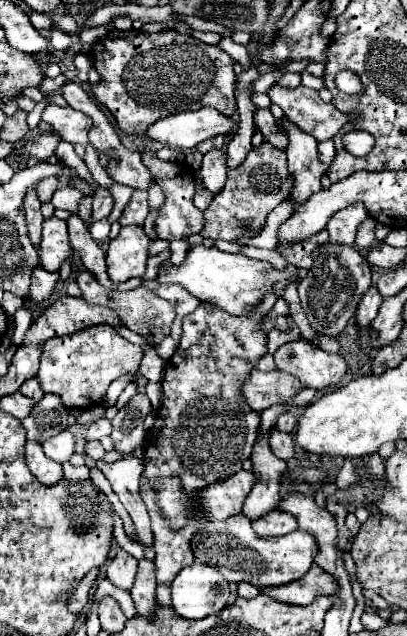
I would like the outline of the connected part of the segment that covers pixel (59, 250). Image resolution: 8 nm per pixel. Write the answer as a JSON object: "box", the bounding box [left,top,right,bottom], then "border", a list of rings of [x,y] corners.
{"box":[39,217,73,271],"border":[[[51,217],[43,223],[43,239],[41,239],[41,253],[39,261],[45,271],[59,271],[61,265],[73,255],[73,249],[69,245],[69,233],[67,223],[63,219]]]}

